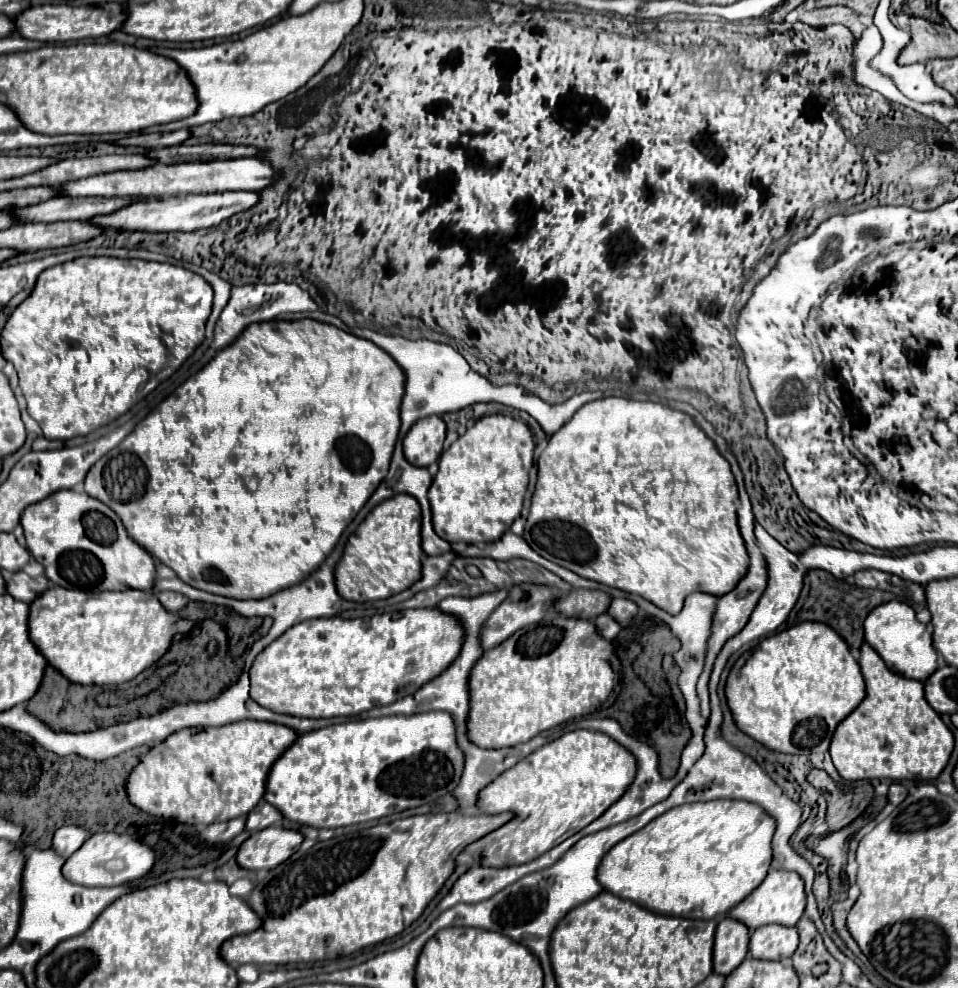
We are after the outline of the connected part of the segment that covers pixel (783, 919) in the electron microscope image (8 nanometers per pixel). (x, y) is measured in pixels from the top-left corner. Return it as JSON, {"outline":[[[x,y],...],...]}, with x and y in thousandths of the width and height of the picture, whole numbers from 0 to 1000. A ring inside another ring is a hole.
{"outline":[[[804,881],[797,893],[789,901],[785,901],[785,905],[781,905],[772,915],[768,915],[768,919],[764,919],[760,927],[775,933],[777,937],[781,937],[783,943],[787,943],[789,939],[800,937],[800,935],[831,937],[831,933],[839,925],[839,917],[841,917],[841,907],[839,907],[837,889],[831,883]]]}

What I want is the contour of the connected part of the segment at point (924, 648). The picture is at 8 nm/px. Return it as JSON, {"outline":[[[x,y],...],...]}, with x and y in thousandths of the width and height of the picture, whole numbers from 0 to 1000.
{"outline":[[[929,607],[914,613],[902,628],[904,650],[921,664],[925,674],[946,686],[967,688],[979,676],[979,660],[973,654],[973,642],[967,632],[960,632],[954,623],[954,617],[946,609]]]}

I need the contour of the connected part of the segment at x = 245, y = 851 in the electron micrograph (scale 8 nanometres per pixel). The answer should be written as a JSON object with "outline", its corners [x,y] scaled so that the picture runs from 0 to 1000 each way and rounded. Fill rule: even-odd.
{"outline":[[[282,836],[271,842],[261,844],[259,850],[253,852],[246,872],[257,881],[284,881],[294,870],[303,868],[315,854],[315,844],[307,840],[299,840],[294,836]]]}

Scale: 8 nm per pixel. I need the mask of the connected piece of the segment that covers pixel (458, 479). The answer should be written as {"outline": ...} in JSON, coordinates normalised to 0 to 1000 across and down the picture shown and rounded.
{"outline":[[[522,419],[505,421],[495,431],[491,431],[486,439],[478,443],[461,460],[463,464],[457,468],[459,474],[447,498],[453,538],[470,551],[474,549],[499,551],[499,549],[520,547],[534,532],[534,528],[543,522],[543,516],[547,510],[551,478],[555,474],[555,462],[557,462],[557,445],[555,445],[553,433],[547,427],[530,423],[530,421],[522,421]]]}

